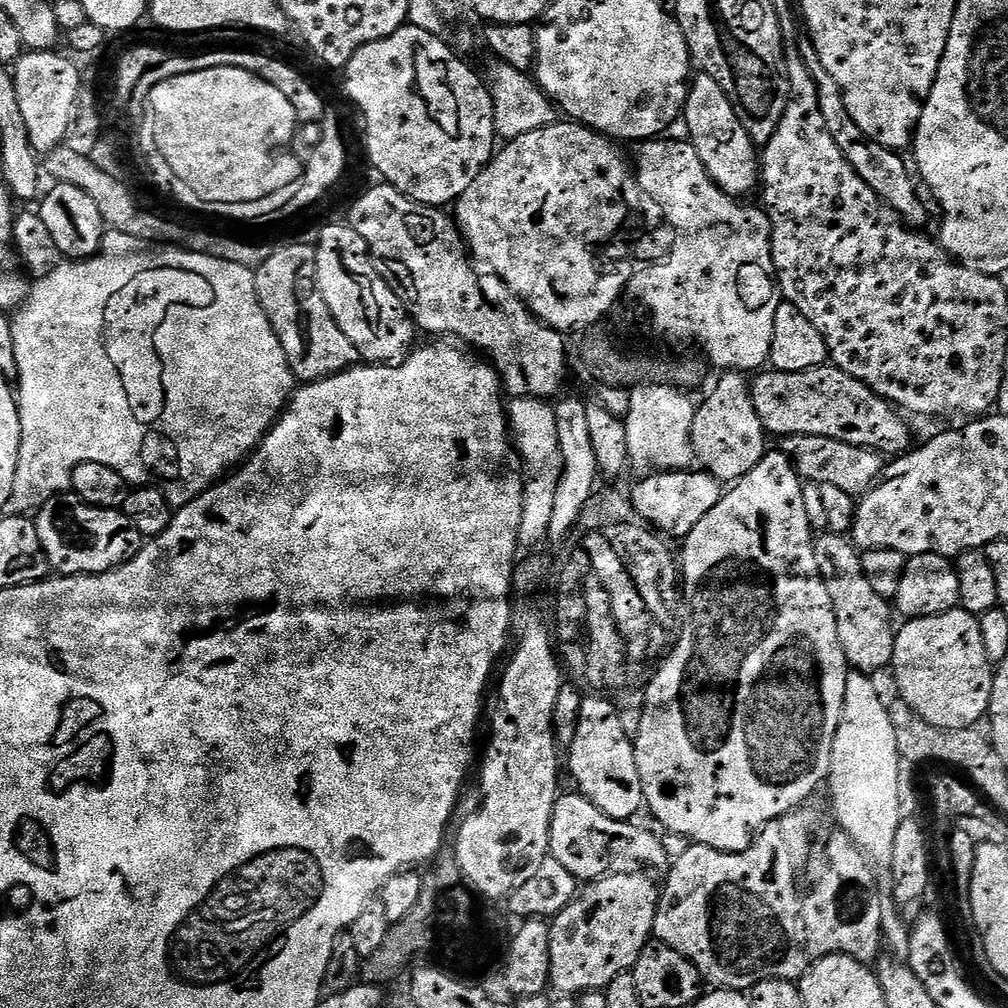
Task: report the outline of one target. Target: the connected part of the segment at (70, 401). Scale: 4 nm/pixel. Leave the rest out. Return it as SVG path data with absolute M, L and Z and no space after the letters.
M113 230L105 235L96 255L87 260L61 262L50 275L39 277L31 287L28 299L15 313L12 329L14 354L19 364L20 464L16 468L12 493L2 510L5 516L27 516L35 513L43 501L67 493L72 486L74 470L82 462L102 462L102 466L118 470L129 486L158 488L173 509L185 508L255 452L273 424L280 419L298 387L286 350L282 350L282 342L260 305L253 269L201 252L189 252L179 246L148 243Z

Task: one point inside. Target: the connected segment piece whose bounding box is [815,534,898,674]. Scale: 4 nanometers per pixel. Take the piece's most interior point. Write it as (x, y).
(864, 618)

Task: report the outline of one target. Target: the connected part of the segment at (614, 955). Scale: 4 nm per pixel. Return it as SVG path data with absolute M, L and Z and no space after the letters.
M624 870L603 876L601 880L591 881L588 888L579 893L559 909L560 912L550 920L550 984L560 994L583 994L599 992L610 986L614 978L623 972L631 972L638 958L649 947L653 939L652 927L662 899L661 889L651 880L644 870Z

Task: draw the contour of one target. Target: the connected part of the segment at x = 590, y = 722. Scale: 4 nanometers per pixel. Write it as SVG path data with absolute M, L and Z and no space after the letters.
M592 694L585 695L582 702L582 710L580 711L580 721L578 722L578 730L574 742L570 746L572 752L566 756L566 768L572 771L572 776L576 779L579 795L586 797L590 802L594 802L594 806L598 806L598 810L602 810L602 814L606 814L615 820L625 822L631 821L632 816L636 816L645 807L644 791L642 790L642 778L638 774L638 762L636 761L636 750L634 747L633 737L626 734L625 721L622 719L621 713L616 713L616 708L608 700L603 700L603 695Z

